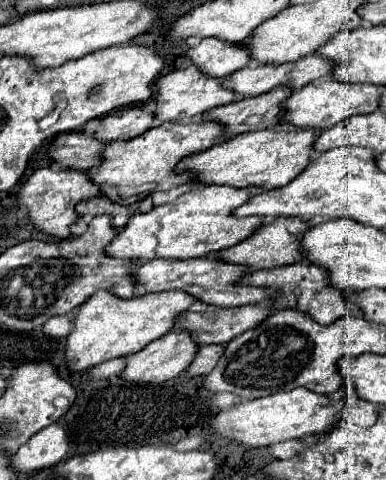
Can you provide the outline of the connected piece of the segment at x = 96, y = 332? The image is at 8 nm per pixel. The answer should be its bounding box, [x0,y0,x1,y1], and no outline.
[65,291,195,371]

